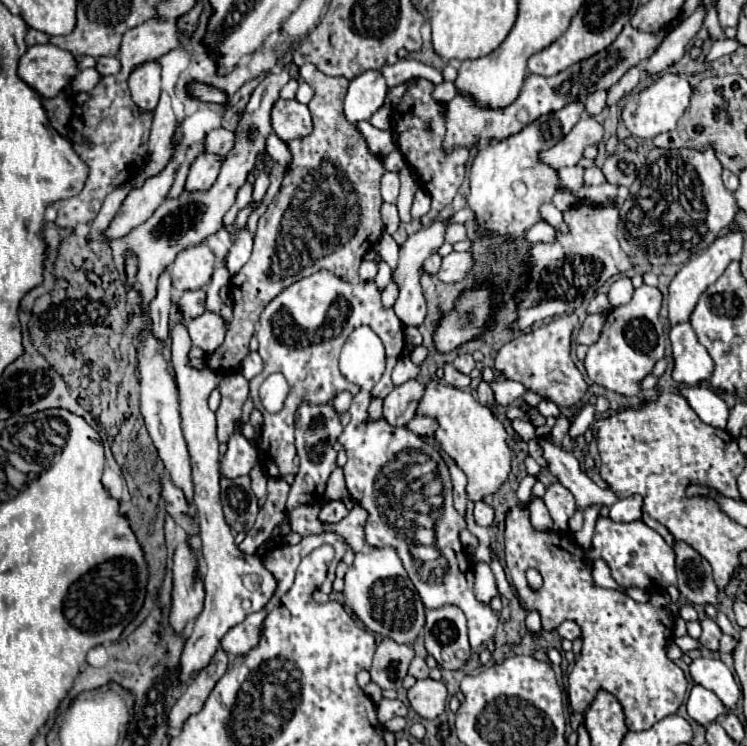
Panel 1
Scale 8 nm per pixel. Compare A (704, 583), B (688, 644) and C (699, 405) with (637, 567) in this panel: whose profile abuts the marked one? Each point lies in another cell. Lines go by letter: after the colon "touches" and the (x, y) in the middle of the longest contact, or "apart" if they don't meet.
A: touches (668, 543)
B: apart
C: apart

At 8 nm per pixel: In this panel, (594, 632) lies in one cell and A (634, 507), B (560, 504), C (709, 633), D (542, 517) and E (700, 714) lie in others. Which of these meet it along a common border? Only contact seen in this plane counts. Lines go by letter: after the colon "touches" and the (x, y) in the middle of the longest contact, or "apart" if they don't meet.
A: apart
B: touches (560, 531)
C: apart
D: touches (532, 525)
E: touches (686, 697)

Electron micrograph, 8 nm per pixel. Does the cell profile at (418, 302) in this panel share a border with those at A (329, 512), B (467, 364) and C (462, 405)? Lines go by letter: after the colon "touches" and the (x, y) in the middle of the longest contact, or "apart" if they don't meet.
A: apart
B: apart
C: apart

